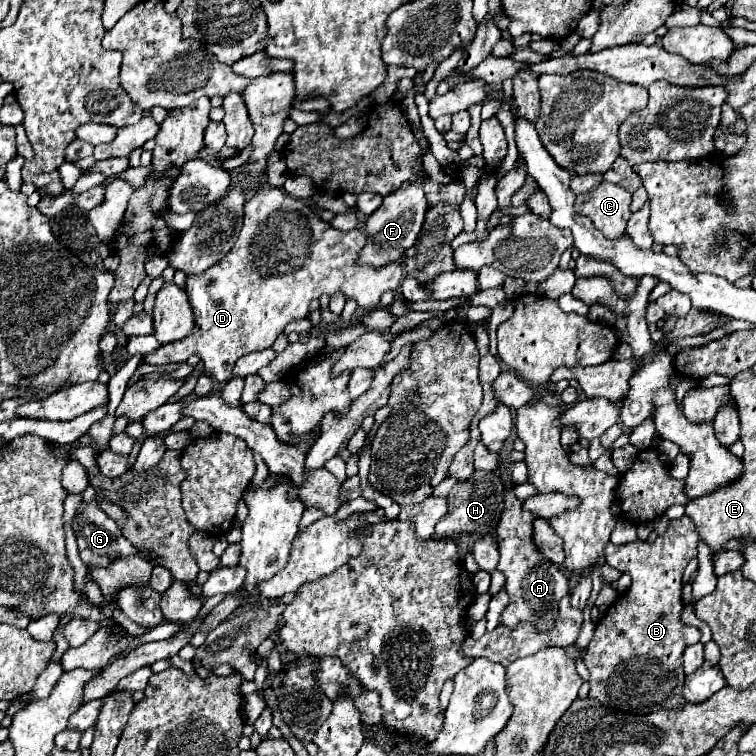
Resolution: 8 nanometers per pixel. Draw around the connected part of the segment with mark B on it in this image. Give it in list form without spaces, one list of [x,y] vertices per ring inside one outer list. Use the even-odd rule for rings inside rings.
[[[688,516],[680,520],[670,520],[670,528],[658,536],[654,542],[632,542],[632,544],[608,544],[604,548],[606,560],[610,566],[618,568],[620,572],[628,572],[632,576],[632,586],[628,592],[620,594],[618,600],[606,610],[602,620],[598,622],[594,636],[588,648],[578,652],[578,646],[566,646],[564,652],[568,658],[576,660],[578,656],[590,670],[590,696],[600,700],[604,706],[628,712],[628,714],[652,714],[670,708],[682,708],[686,704],[682,696],[684,684],[684,670],[682,670],[682,652],[686,646],[696,644],[700,640],[700,630],[682,624],[680,614],[684,610],[682,602],[682,574],[686,564],[698,556],[698,534],[696,526]]]

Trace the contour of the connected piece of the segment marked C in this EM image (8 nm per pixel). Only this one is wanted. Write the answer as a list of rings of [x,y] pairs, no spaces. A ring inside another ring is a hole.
[[[602,182],[594,190],[576,198],[576,212],[588,216],[596,230],[606,238],[620,238],[626,232],[626,222],[632,216],[632,194],[612,182]]]

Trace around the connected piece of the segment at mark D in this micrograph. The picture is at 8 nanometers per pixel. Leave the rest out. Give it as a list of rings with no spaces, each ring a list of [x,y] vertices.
[[[264,184],[244,204],[244,224],[236,246],[218,266],[186,278],[186,294],[196,318],[194,332],[178,342],[162,344],[144,360],[148,364],[168,364],[186,362],[198,354],[214,380],[228,382],[238,358],[270,348],[284,326],[304,318],[310,302],[320,296],[340,292],[346,300],[356,300],[362,310],[374,310],[384,292],[398,290],[404,280],[404,268],[390,264],[376,270],[354,264],[364,244],[366,234],[362,230],[336,230],[304,200]]]

